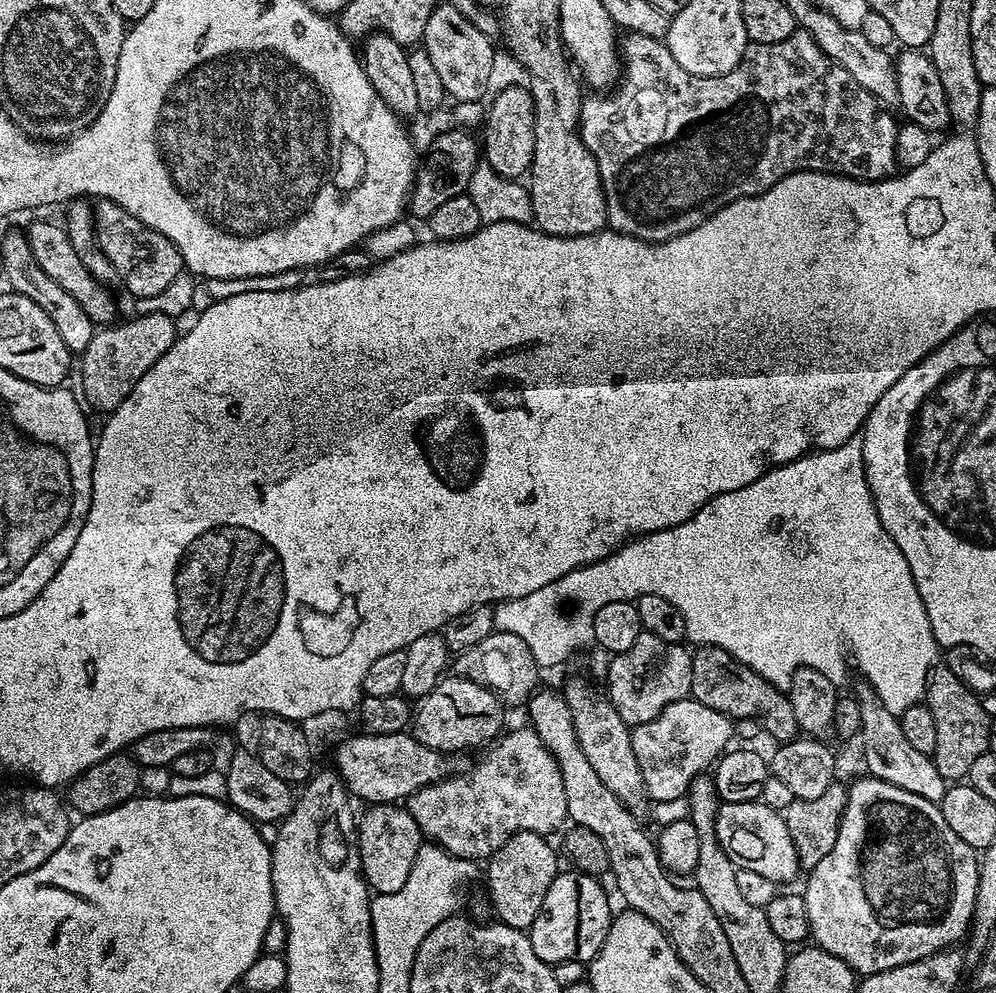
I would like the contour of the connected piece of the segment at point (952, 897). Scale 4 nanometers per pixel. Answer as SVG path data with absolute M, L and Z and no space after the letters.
M861 775L861 780L847 785L848 805L838 826L838 838L834 842L834 850L818 862L807 873L808 885L802 888L802 895L806 902L806 914L808 915L808 931L813 945L846 962L852 971L861 977L873 976L876 972L885 972L898 966L906 966L910 962L924 960L935 952L943 952L945 948L959 945L968 935L968 929L972 923L972 911L978 894L978 878L980 877L980 866L977 853L950 826L946 826L946 818L942 818L939 807L930 803L926 798L918 798L918 794L910 794L910 790L902 790L890 782L878 779L877 776Z

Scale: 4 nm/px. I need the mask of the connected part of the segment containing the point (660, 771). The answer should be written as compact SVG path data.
M691 698L666 706L650 722L635 725L632 745L640 757L649 797L653 801L687 797L692 781L707 773L733 743L732 727L732 717L718 714L718 710L710 710L710 706Z

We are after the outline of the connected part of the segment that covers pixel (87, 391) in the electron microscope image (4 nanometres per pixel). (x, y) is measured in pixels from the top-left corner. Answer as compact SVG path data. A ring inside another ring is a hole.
M136 314L132 318L125 324L116 322L97 330L90 338L90 346L86 346L78 360L83 399L101 408L104 414L111 414L128 397L130 390L138 386L138 378L142 378L142 374L146 374L146 370L150 370L166 350L170 350L178 335L177 321L166 314Z

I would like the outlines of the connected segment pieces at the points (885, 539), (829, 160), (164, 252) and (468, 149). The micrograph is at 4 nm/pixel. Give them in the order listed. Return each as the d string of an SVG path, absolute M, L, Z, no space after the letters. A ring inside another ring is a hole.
M860 438L847 440L837 448L813 450L807 456L800 456L788 464L777 464L766 474L762 474L762 478L750 482L750 486L742 486L742 490L730 490L730 494L718 494L713 500L703 504L685 524L657 532L646 532L643 536L627 541L606 558L587 564L584 568L575 568L570 574L558 578L558 582L550 582L550 586L542 586L542 590L534 590L534 594L526 594L526 598L503 600L502 603L495 605L492 611L496 623L495 631L518 634L518 638L522 638L522 642L530 646L530 654L534 654L534 662L539 664L541 669L548 670L585 647L584 652L593 643L594 614L598 614L602 606L606 606L609 602L623 600L634 602L644 594L658 594L666 598L666 602L674 602L674 606L682 610L682 618L686 618L686 637L689 641L693 640L693 645L726 650L735 660L742 662L762 678L766 678L766 682L770 682L776 688L788 689L793 674L799 668L818 670L826 674L826 678L830 678L833 684L840 686L843 685L844 675L848 672L848 664L844 661L844 644L840 641L839 630L836 629L836 603L844 596L844 568L850 567L851 564L856 571L856 650L860 657L868 658L866 672L870 678L869 683L886 706L886 710L897 714L905 712L910 710L910 706L919 704L924 699L924 692L928 688L928 674L937 663L938 645L932 633L930 618L926 618L926 606L922 606L918 586L914 586L914 574L910 574L910 566L902 550L898 550L898 542L890 538L886 526L882 526L882 518L878 518L876 503L866 478L863 439Z
M798 30L790 38L786 38L786 42L749 43L740 59L740 65L730 70L730 74L721 76L699 76L690 74L690 70L682 70L682 66L674 62L674 54L670 54L667 43L646 34L627 33L618 51L622 57L622 75L618 83L607 94L592 94L594 96L589 95L584 99L580 107L579 127L582 142L590 150L590 154L594 154L594 162L598 162L598 174L602 178L602 190L606 198L607 227L613 232L645 240L648 244L663 244L665 240L673 240L676 236L694 230L704 220L709 220L713 212L725 208L730 202L770 190L774 182L782 182L782 178L786 178L791 172L833 172L855 180L885 180L887 176L897 175L898 120L888 113L891 111L878 98L874 98L874 94L870 94L870 90L866 90L866 86L858 86L858 82L854 82L847 70L842 70L838 62L831 60L808 32Z
M103 198L97 199L94 204L96 214L96 237L102 254L110 258L110 266L118 270L120 284L133 292L133 297L152 296L161 294L166 286L185 271L182 254L158 230L150 230L134 214L130 214L122 206Z
M453 127L440 133L428 148L428 152L419 163L416 177L413 180L412 190L409 193L408 212L420 220L426 220L430 214L438 210L447 199L463 195L467 189L470 178L480 163L479 141L463 127Z

